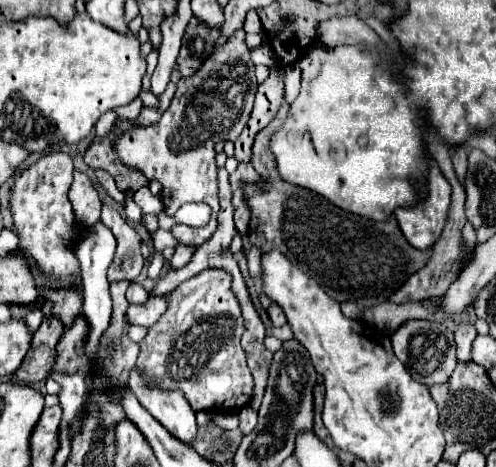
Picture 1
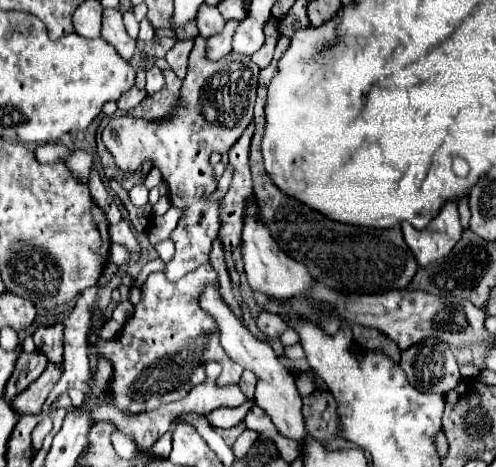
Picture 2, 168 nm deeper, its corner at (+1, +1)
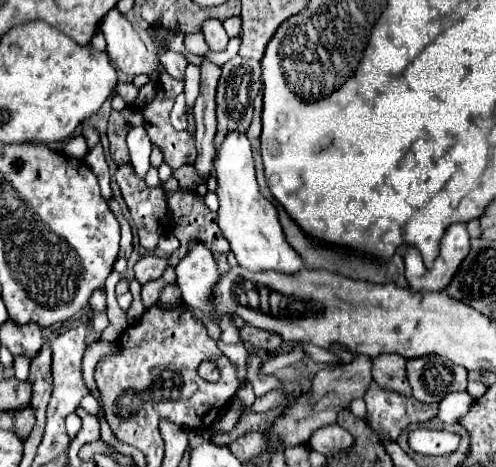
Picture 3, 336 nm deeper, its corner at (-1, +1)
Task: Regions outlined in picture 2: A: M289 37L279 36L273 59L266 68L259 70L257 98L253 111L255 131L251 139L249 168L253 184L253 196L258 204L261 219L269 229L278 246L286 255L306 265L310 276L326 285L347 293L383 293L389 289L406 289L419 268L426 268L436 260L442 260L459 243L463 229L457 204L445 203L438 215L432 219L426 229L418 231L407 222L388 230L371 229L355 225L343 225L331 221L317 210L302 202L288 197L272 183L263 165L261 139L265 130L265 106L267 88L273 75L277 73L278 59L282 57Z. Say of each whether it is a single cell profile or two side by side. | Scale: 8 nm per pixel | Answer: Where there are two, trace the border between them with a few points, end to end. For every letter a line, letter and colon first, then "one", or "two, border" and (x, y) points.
A: two, border (401, 226), (403, 241), (419, 267)

